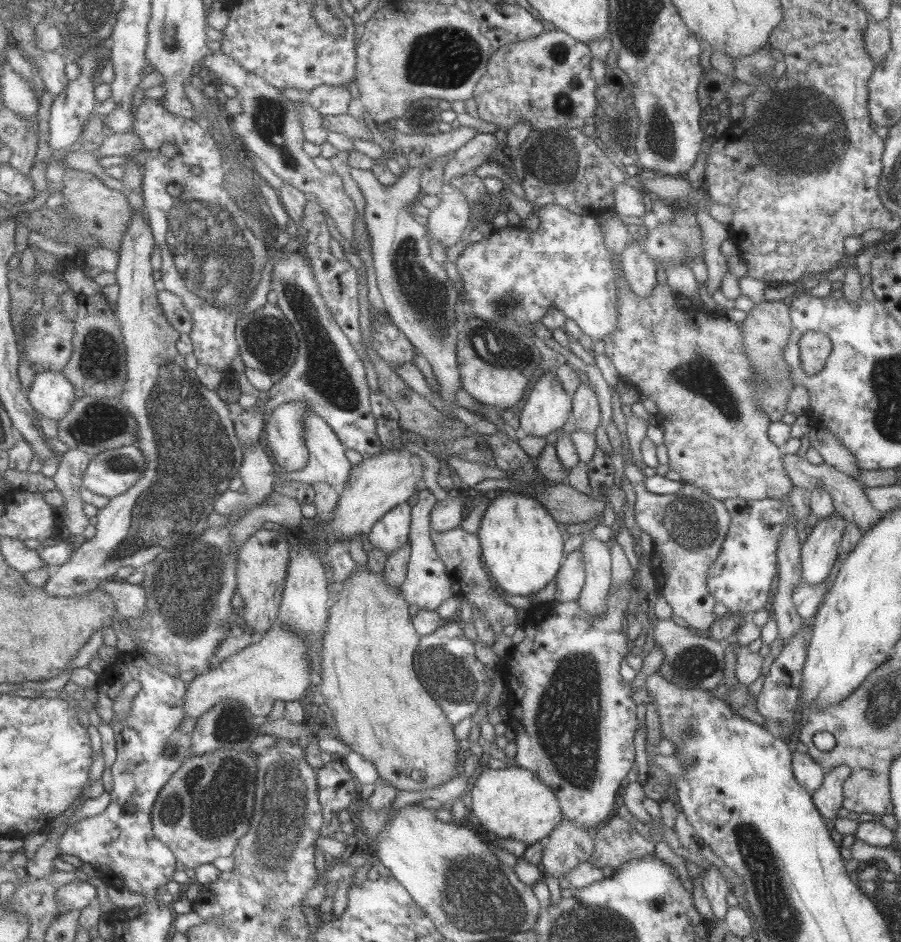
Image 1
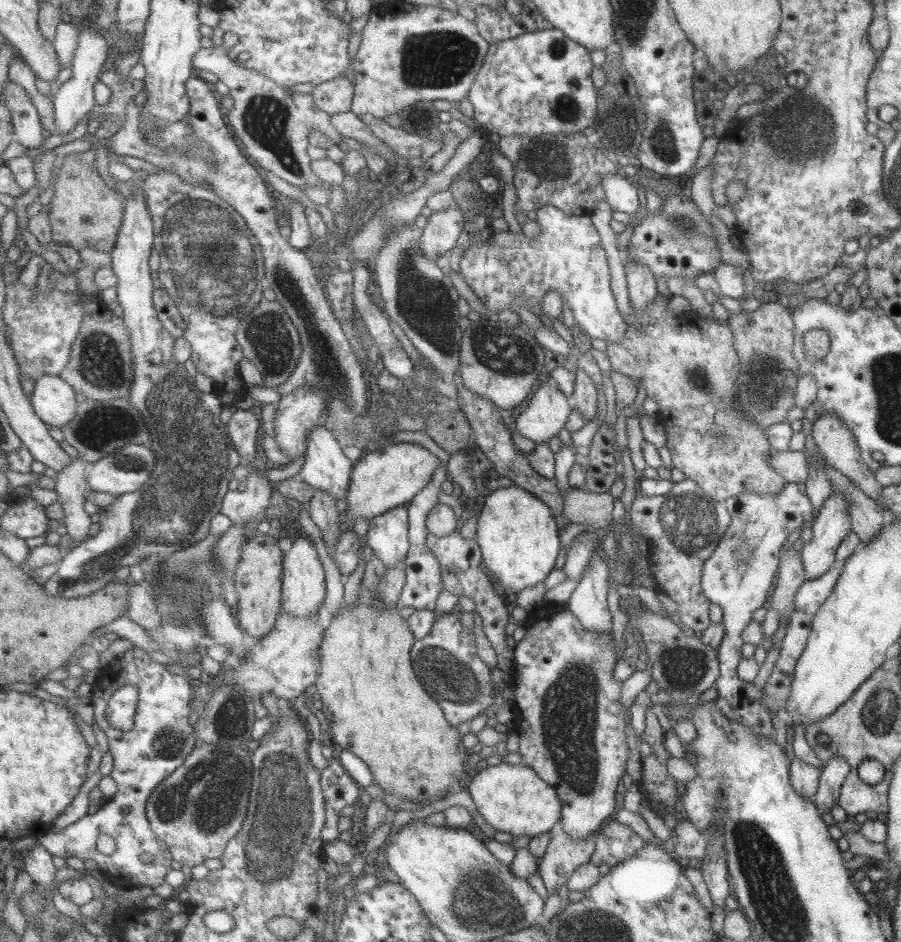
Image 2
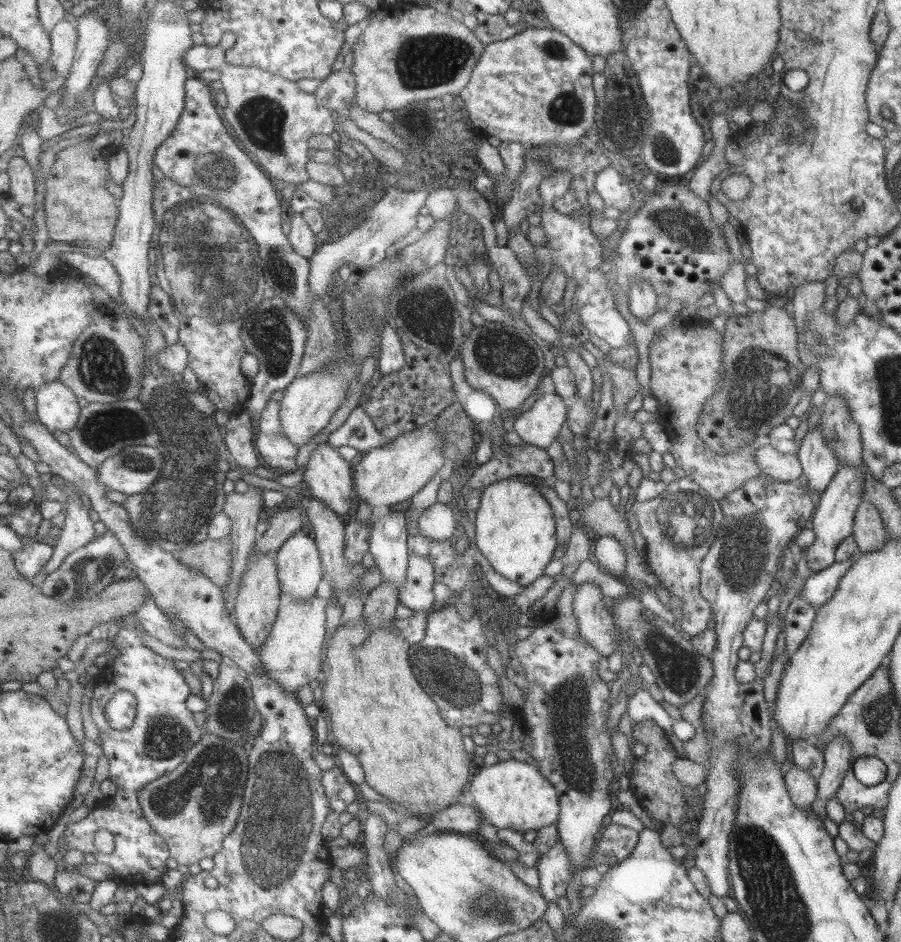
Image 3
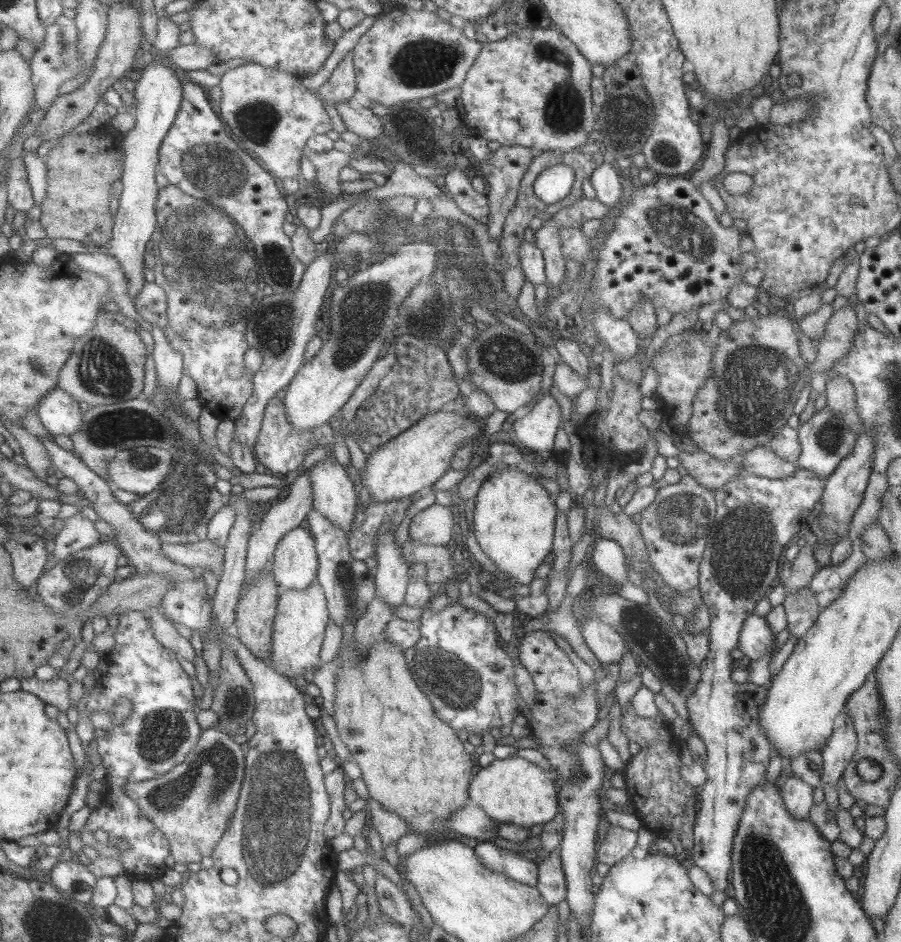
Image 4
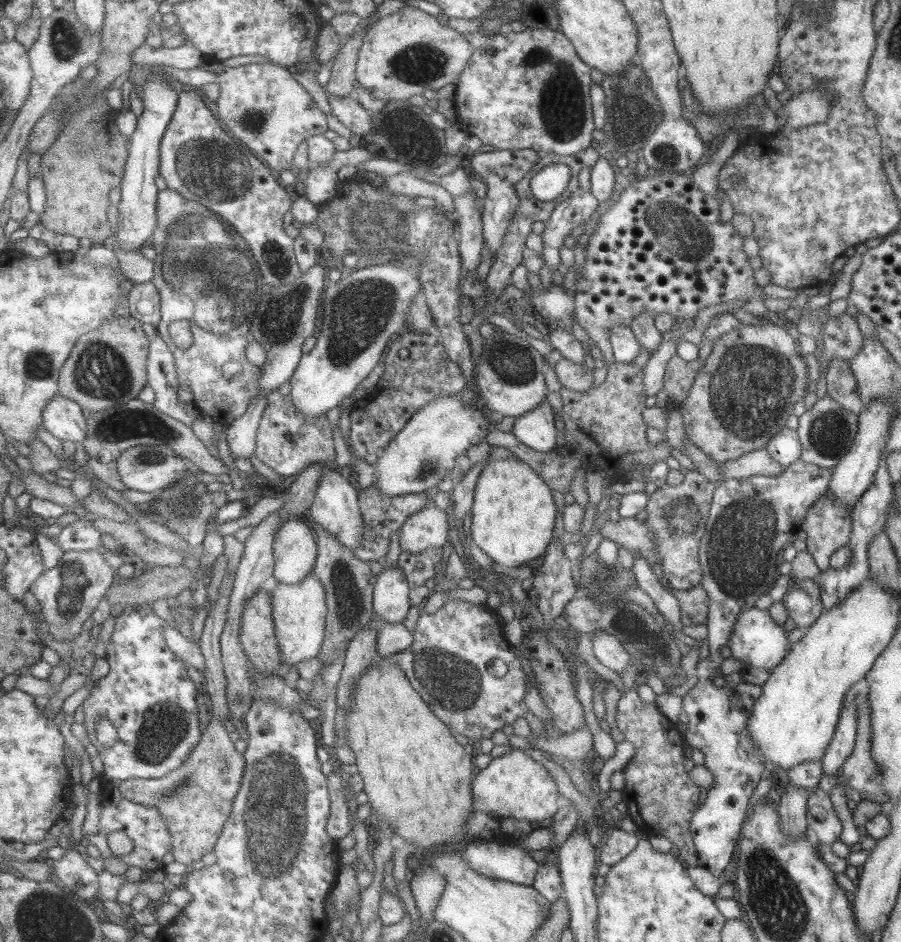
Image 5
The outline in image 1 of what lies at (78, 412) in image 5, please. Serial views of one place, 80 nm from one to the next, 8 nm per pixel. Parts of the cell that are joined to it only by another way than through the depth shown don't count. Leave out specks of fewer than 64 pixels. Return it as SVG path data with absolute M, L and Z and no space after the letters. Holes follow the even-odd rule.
M45 371L36 374L28 395L40 416L59 421L66 418L74 407L77 400L75 389L64 372Z

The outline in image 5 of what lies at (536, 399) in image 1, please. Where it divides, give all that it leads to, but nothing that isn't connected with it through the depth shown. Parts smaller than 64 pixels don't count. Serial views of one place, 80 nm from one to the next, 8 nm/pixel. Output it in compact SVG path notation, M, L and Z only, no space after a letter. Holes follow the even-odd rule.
M544 402L515 418L511 433L531 454L544 453L555 447L557 430L553 410Z

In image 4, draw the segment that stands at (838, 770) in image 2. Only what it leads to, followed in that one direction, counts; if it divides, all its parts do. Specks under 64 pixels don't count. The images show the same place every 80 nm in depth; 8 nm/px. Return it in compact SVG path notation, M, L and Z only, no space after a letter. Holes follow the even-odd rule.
M843 716L836 724L831 736L821 748L822 773L821 786L830 784L837 786L836 782L846 767L847 761L852 757L856 749L856 734L852 724L847 723L847 716Z

